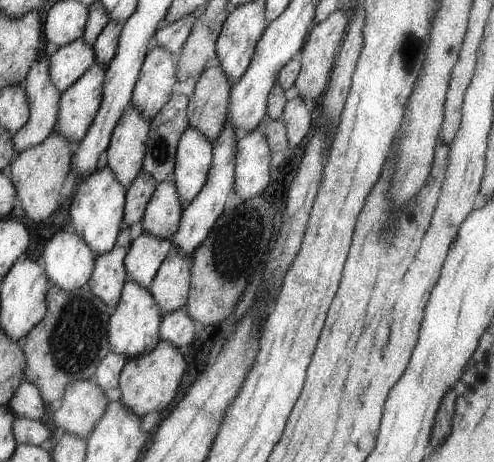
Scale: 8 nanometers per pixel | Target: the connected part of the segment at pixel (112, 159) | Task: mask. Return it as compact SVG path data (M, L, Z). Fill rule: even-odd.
M130 105L114 129L113 141L110 141L104 163L114 171L118 181L126 189L144 169L151 124L148 118L142 117L140 110Z

